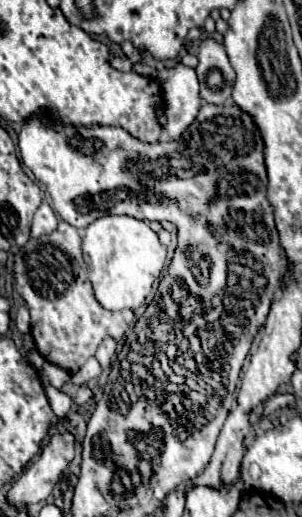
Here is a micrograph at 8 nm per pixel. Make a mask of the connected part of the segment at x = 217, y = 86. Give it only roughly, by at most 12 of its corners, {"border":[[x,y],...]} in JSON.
{"border":[[215,38],[199,44],[201,98],[227,104],[235,70]]}

